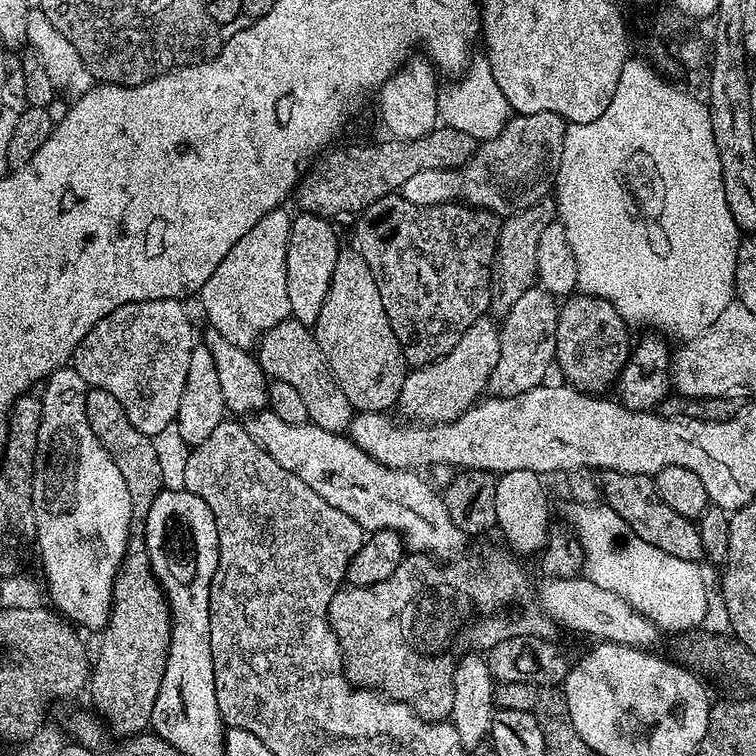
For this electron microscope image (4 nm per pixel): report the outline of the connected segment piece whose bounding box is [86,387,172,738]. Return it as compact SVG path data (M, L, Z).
M89 387L86 392L86 418L90 422L90 430L94 430L94 434L110 454L114 466L122 470L122 478L126 478L126 490L130 490L132 521L128 527L128 549L116 572L116 581L112 587L112 612L102 629L104 637L100 640L100 653L97 656L95 653L94 667L90 672L90 693L92 692L92 700L96 703L95 711L99 719L106 725L109 733L117 732L117 737L127 738L145 731L152 723L154 701L158 699L158 690L162 690L162 674L166 674L172 637L172 609L160 581L156 579L156 571L150 566L150 554L144 541L144 519L148 517L150 506L154 506L154 498L158 498L164 488L162 465L158 462L155 439L134 428L121 403L109 391Z

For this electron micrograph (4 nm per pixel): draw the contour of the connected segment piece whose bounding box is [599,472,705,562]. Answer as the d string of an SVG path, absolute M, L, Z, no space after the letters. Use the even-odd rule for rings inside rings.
M604 472L599 481L603 503L612 508L614 514L618 514L618 518L622 518L622 522L626 522L630 530L638 534L638 538L642 538L642 542L650 542L650 546L674 558L693 562L705 559L699 527L693 521L682 518L678 510L670 510L670 506L662 502L662 494L658 494L653 477L625 472Z

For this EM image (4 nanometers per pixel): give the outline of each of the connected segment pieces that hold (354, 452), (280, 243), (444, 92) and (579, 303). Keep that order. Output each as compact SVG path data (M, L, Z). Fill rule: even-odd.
M260 410L249 415L246 420L248 433L251 434L261 448L264 448L282 466L282 470L290 470L318 498L326 498L334 510L342 510L342 514L350 514L358 526L362 526L369 533L382 532L384 530L394 530L404 539L405 549L416 554L427 554L433 558L448 562L453 559L464 548L466 537L458 526L450 518L450 510L446 510L444 497L439 491L435 492L426 481L415 471L406 468L387 468L384 464L379 464L370 454L366 454L347 435L337 434L330 430L322 430L322 426L313 424L295 424L294 422L282 422L278 414L271 410Z
M279 207L258 222L218 262L218 270L210 274L206 286L198 294L209 320L211 331L234 346L251 349L261 336L268 333L278 322L289 319L290 294L286 290L286 254L293 217Z
M475 55L469 61L463 75L455 80L458 81L446 87L443 85L437 91L441 123L445 127L465 131L478 142L496 137L508 124L512 111L506 101L506 96L494 79L487 55Z
M573 294L560 304L560 317L558 318L558 330L556 331L556 359L564 371L563 379L579 392L589 394L604 394L608 387L615 385L624 373L624 367L628 365L628 357L634 347L634 336L631 336L630 325L620 317L618 310L606 298L597 296L585 296Z

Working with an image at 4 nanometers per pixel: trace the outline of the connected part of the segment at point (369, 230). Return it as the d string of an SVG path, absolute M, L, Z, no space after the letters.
M400 194L383 196L378 198L370 207L359 213L356 224L355 247L366 258L370 270L374 274L374 282L378 282L378 294L382 294L382 306L386 310L386 318L390 318L390 326L394 330L394 338L402 346L402 354L409 365L419 366L422 364L432 364L435 360L442 359L458 342L462 342L462 334L470 330L480 320L485 319L486 313L492 307L492 267L496 257L496 247L500 234L501 217L495 212L487 212L485 208L469 207L464 203L447 203L440 205L412 205L410 201L404 200Z

